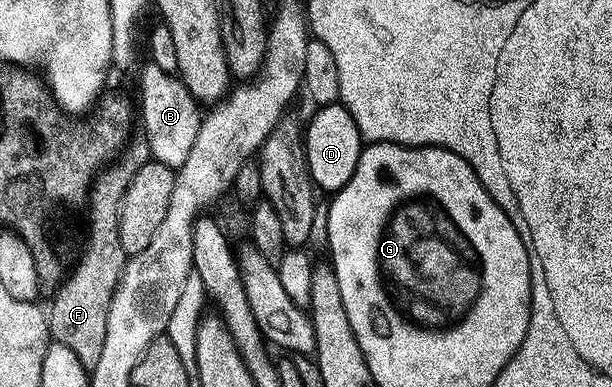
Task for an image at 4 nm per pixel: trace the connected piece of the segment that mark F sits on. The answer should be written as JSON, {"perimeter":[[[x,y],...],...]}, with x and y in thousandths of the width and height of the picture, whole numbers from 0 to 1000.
{"perimeter":[[[221,346],[201,375],[199,393],[170,432],[149,475],[139,550],[139,628],[106,721],[88,747],[90,778],[80,793],[80,868],[88,886],[113,894],[119,915],[147,956],[165,925],[172,894],[172,832],[178,832],[178,791],[211,664],[198,646],[194,612],[194,517],[211,470],[247,411],[239,351]]]}

